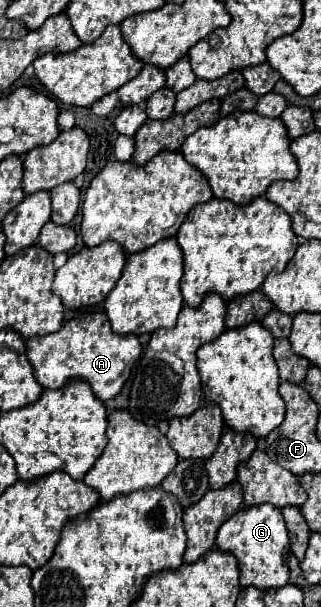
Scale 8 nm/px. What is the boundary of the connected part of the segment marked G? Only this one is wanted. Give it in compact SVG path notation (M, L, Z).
M265 503L261 507L245 507L243 511L237 511L229 523L221 525L215 547L223 553L231 553L239 561L241 587L257 587L267 591L289 585L289 569L285 563L285 555L289 551L289 533L277 507L269 507Z

